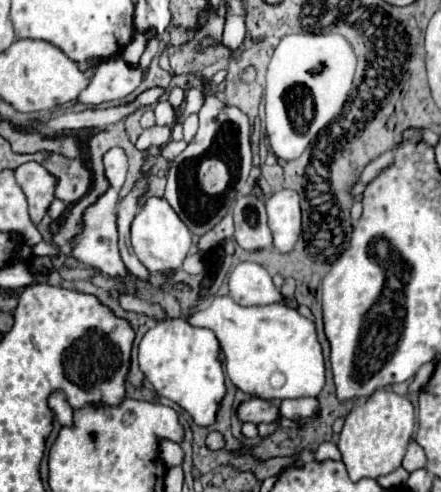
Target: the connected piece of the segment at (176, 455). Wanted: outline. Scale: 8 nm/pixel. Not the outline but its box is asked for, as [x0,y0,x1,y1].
[161,440,183,468]

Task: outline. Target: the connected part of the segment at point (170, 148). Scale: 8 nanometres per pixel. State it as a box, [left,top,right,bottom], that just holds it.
[163,140,187,160]

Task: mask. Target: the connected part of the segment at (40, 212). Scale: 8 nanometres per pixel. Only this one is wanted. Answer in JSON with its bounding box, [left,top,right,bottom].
[15,162,55,222]

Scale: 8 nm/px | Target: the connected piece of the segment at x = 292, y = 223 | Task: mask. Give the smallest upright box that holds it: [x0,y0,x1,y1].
[267,190,301,254]

